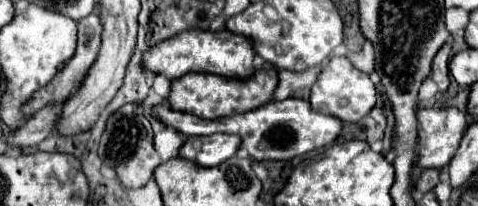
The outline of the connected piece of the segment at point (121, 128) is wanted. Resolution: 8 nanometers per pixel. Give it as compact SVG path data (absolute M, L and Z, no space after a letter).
M125 104L119 108L107 122L107 128L101 136L99 156L105 164L115 168L117 176L125 184L125 188L141 188L153 176L155 168L161 164L155 148L153 148L153 130L147 118L137 114L137 104Z

